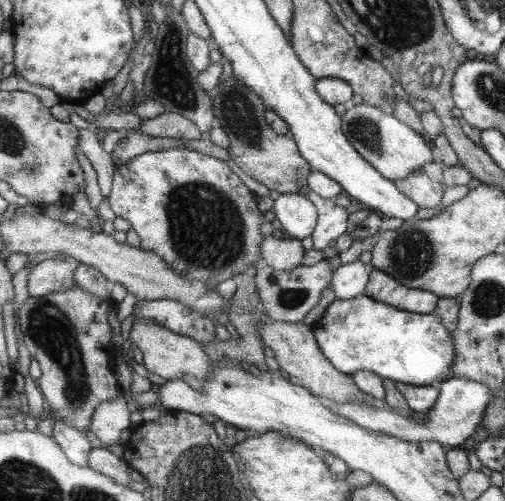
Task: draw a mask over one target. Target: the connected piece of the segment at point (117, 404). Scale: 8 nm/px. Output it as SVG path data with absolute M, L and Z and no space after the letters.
M124 393L114 399L106 400L95 409L91 417L89 430L99 440L107 445L116 444L121 430L131 428L130 412L126 406L127 398Z

